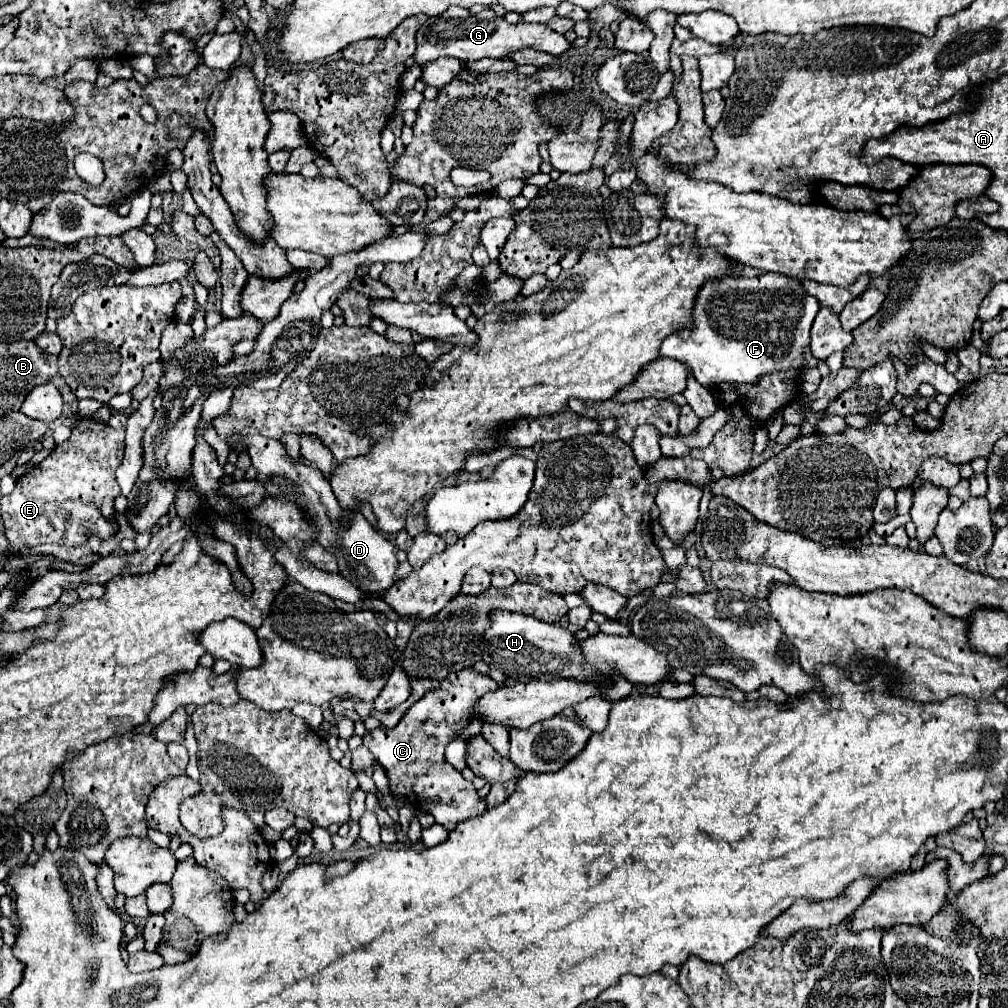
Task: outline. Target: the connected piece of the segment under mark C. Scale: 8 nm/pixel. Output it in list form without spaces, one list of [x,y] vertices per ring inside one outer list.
[[[474,668],[452,672],[452,676],[442,680],[438,690],[426,692],[402,716],[396,728],[376,728],[362,738],[364,746],[386,770],[390,792],[394,796],[406,798],[416,810],[432,814],[446,830],[454,830],[458,822],[480,816],[486,810],[486,802],[478,796],[472,782],[468,782],[444,760],[444,750],[470,724],[474,718],[472,708],[478,704],[478,700],[496,688],[498,684],[490,676],[480,674]]]

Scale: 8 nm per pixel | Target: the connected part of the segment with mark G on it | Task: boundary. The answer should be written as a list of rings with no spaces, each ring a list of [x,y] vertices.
[[[452,6],[448,8],[444,14],[436,16],[436,18],[428,18],[418,34],[416,34],[416,54],[414,54],[414,62],[422,68],[424,64],[440,58],[440,56],[458,56],[460,50],[460,60],[480,60],[480,58],[502,58],[502,56],[510,56],[512,52],[518,52],[522,48],[534,48],[540,52],[548,52],[552,56],[562,56],[566,50],[572,48],[572,44],[566,42],[566,38],[554,30],[550,30],[546,24],[526,24],[526,22],[518,22],[518,24],[508,24],[506,18],[496,16],[490,8],[486,8],[480,14],[472,14],[466,8],[458,8]]]

